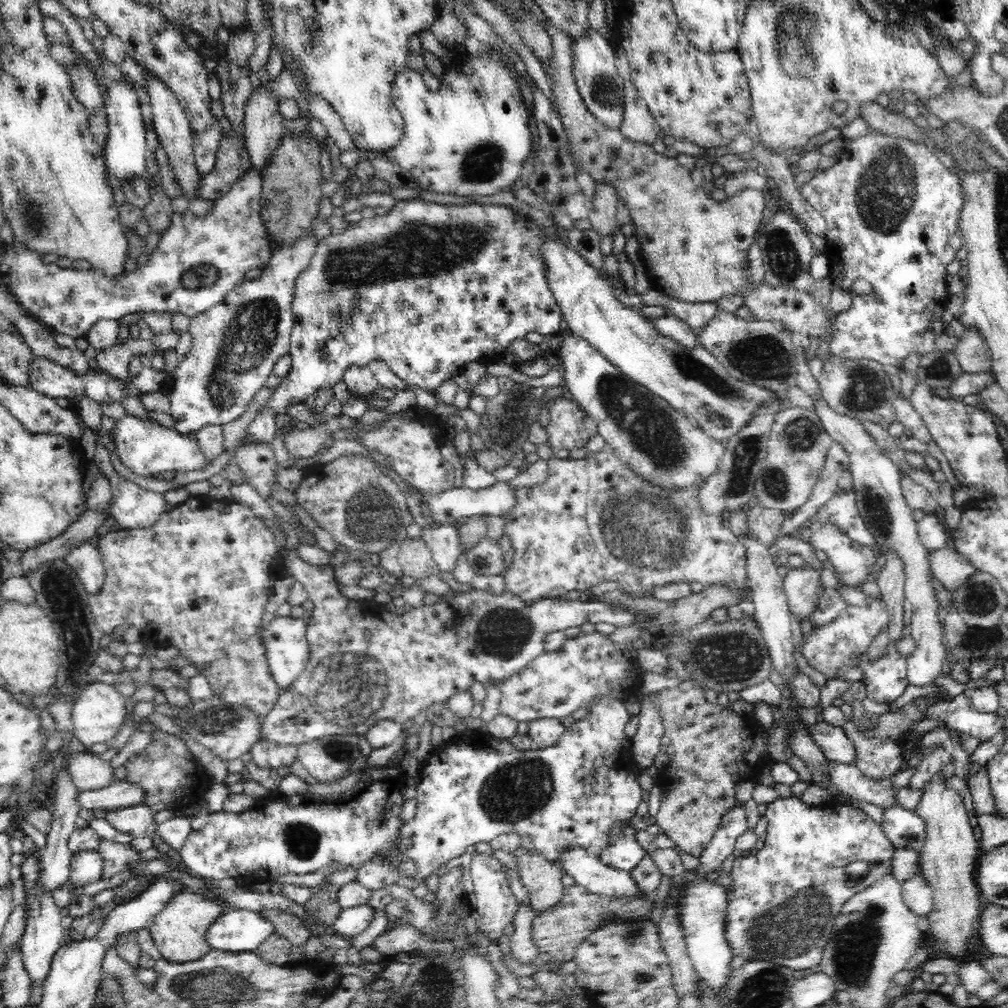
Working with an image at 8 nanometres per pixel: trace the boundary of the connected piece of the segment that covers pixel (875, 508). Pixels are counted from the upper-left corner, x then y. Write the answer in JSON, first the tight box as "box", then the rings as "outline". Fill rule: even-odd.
{"box":[814,398,946,686],"outline":[[[825,398],[814,399],[815,414],[832,440],[840,443],[850,458],[850,473],[854,479],[854,493],[856,506],[864,519],[868,530],[876,537],[874,550],[879,554],[886,554],[887,550],[894,551],[904,563],[904,594],[912,609],[911,636],[915,640],[916,648],[907,657],[906,681],[914,686],[926,686],[934,682],[941,674],[942,664],[946,661],[944,645],[942,645],[940,620],[938,620],[938,599],[932,587],[933,571],[929,564],[929,551],[921,543],[917,522],[912,517],[912,508],[903,497],[901,488],[902,473],[892,460],[883,453],[883,448],[866,432],[859,421],[836,413]]]}

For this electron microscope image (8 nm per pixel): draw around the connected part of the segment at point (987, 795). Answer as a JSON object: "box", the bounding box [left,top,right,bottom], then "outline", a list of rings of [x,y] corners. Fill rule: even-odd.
{"box":[967,762,1005,817],"outline":[[[969,762],[969,774],[967,784],[972,795],[976,814],[1004,817],[1005,815],[996,812],[996,802],[991,791],[987,768],[981,764]]]}

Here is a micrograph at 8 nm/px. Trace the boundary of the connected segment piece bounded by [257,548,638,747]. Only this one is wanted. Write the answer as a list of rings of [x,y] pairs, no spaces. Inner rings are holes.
[[[284,548],[280,551],[280,556],[283,562],[283,568],[288,576],[294,576],[299,586],[302,586],[308,593],[308,599],[315,604],[314,610],[307,614],[307,634],[308,644],[310,647],[310,656],[306,663],[305,669],[300,673],[300,676],[287,689],[282,691],[272,710],[263,718],[258,741],[270,743],[282,743],[284,745],[296,745],[318,740],[319,738],[328,735],[351,735],[351,734],[366,734],[367,729],[380,720],[396,721],[400,724],[406,720],[413,720],[416,715],[422,710],[427,709],[436,702],[446,703],[447,700],[458,692],[466,692],[474,682],[480,682],[484,685],[490,683],[499,684],[506,680],[509,676],[520,672],[524,667],[532,662],[537,656],[540,656],[544,651],[544,643],[547,634],[563,631],[571,626],[581,626],[584,622],[596,624],[598,622],[609,622],[616,627],[630,626],[638,622],[637,615],[624,609],[621,606],[611,606],[601,598],[593,598],[588,601],[569,600],[566,597],[548,597],[538,599],[536,602],[525,603],[520,597],[512,594],[512,591],[504,589],[501,594],[493,594],[488,590],[477,590],[472,588],[469,591],[456,591],[456,595],[442,595],[438,602],[433,604],[425,604],[424,608],[409,608],[402,616],[396,613],[388,612],[384,607],[380,607],[376,602],[355,602],[352,599],[344,597],[340,593],[338,584],[335,579],[333,566],[328,564],[324,566],[312,566],[305,563],[294,550]]]

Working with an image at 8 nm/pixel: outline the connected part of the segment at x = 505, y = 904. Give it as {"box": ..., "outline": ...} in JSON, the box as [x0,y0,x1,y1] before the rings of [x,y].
{"box":[468,852,518,941],"outline":[[[474,852],[473,860],[470,862],[468,871],[472,874],[474,882],[474,895],[476,895],[476,906],[474,910],[478,914],[476,918],[476,930],[483,932],[490,941],[497,941],[504,934],[504,928],[514,920],[518,900],[510,889],[508,870],[500,860],[492,854],[478,854]]]}

